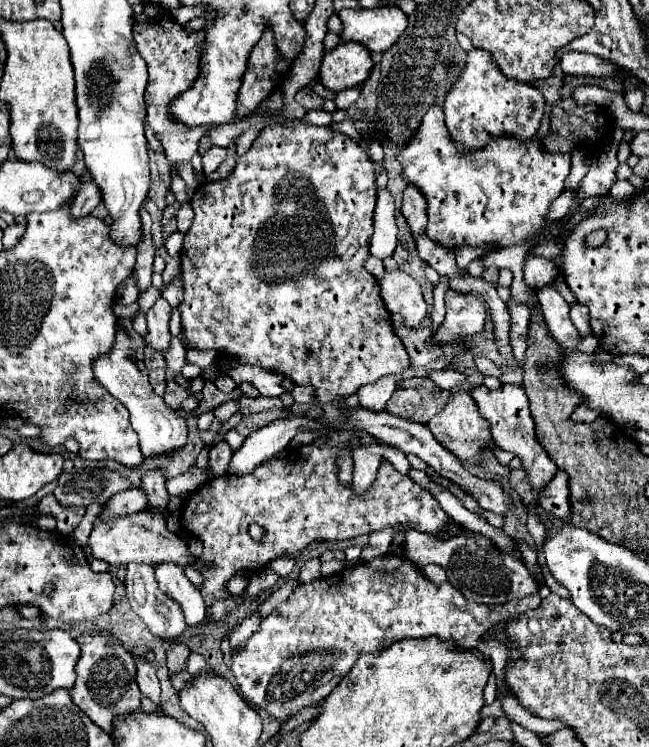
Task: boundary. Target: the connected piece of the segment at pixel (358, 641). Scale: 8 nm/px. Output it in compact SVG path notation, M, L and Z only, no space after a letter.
M378 556L370 562L344 568L342 572L320 578L308 584L298 584L296 590L290 594L288 600L284 600L270 616L264 618L260 624L260 630L252 634L242 648L232 648L232 674L236 682L240 684L242 696L256 708L266 710L276 720L284 722L296 712L302 712L304 708L310 708L314 704L320 704L334 688L336 684L352 670L352 664L364 654L378 656L388 646L392 646L398 640L404 638L428 638L438 636L440 640L454 640L458 646L464 648L478 648L484 656L492 660L494 672L498 676L498 688L506 690L504 678L504 666L508 664L508 650L506 650L506 636L500 630L496 636L490 636L488 642L482 640L484 632L492 626L508 618L520 616L530 608L540 606L540 594L532 594L520 600L510 600L508 604L476 604L464 598L460 590L452 588L452 584L444 582L440 586L428 582L422 572L408 560L400 556Z

